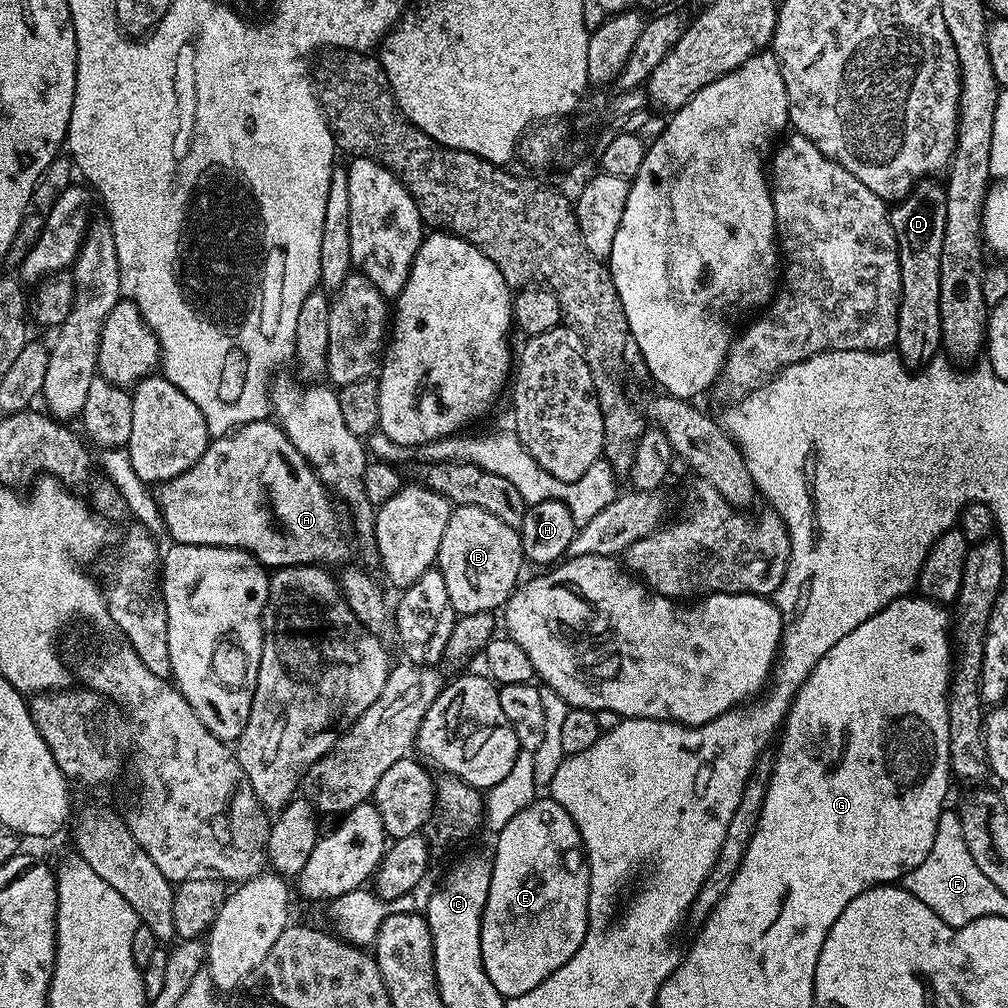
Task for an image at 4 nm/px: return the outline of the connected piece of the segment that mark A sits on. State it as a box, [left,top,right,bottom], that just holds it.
[155,419,351,568]

